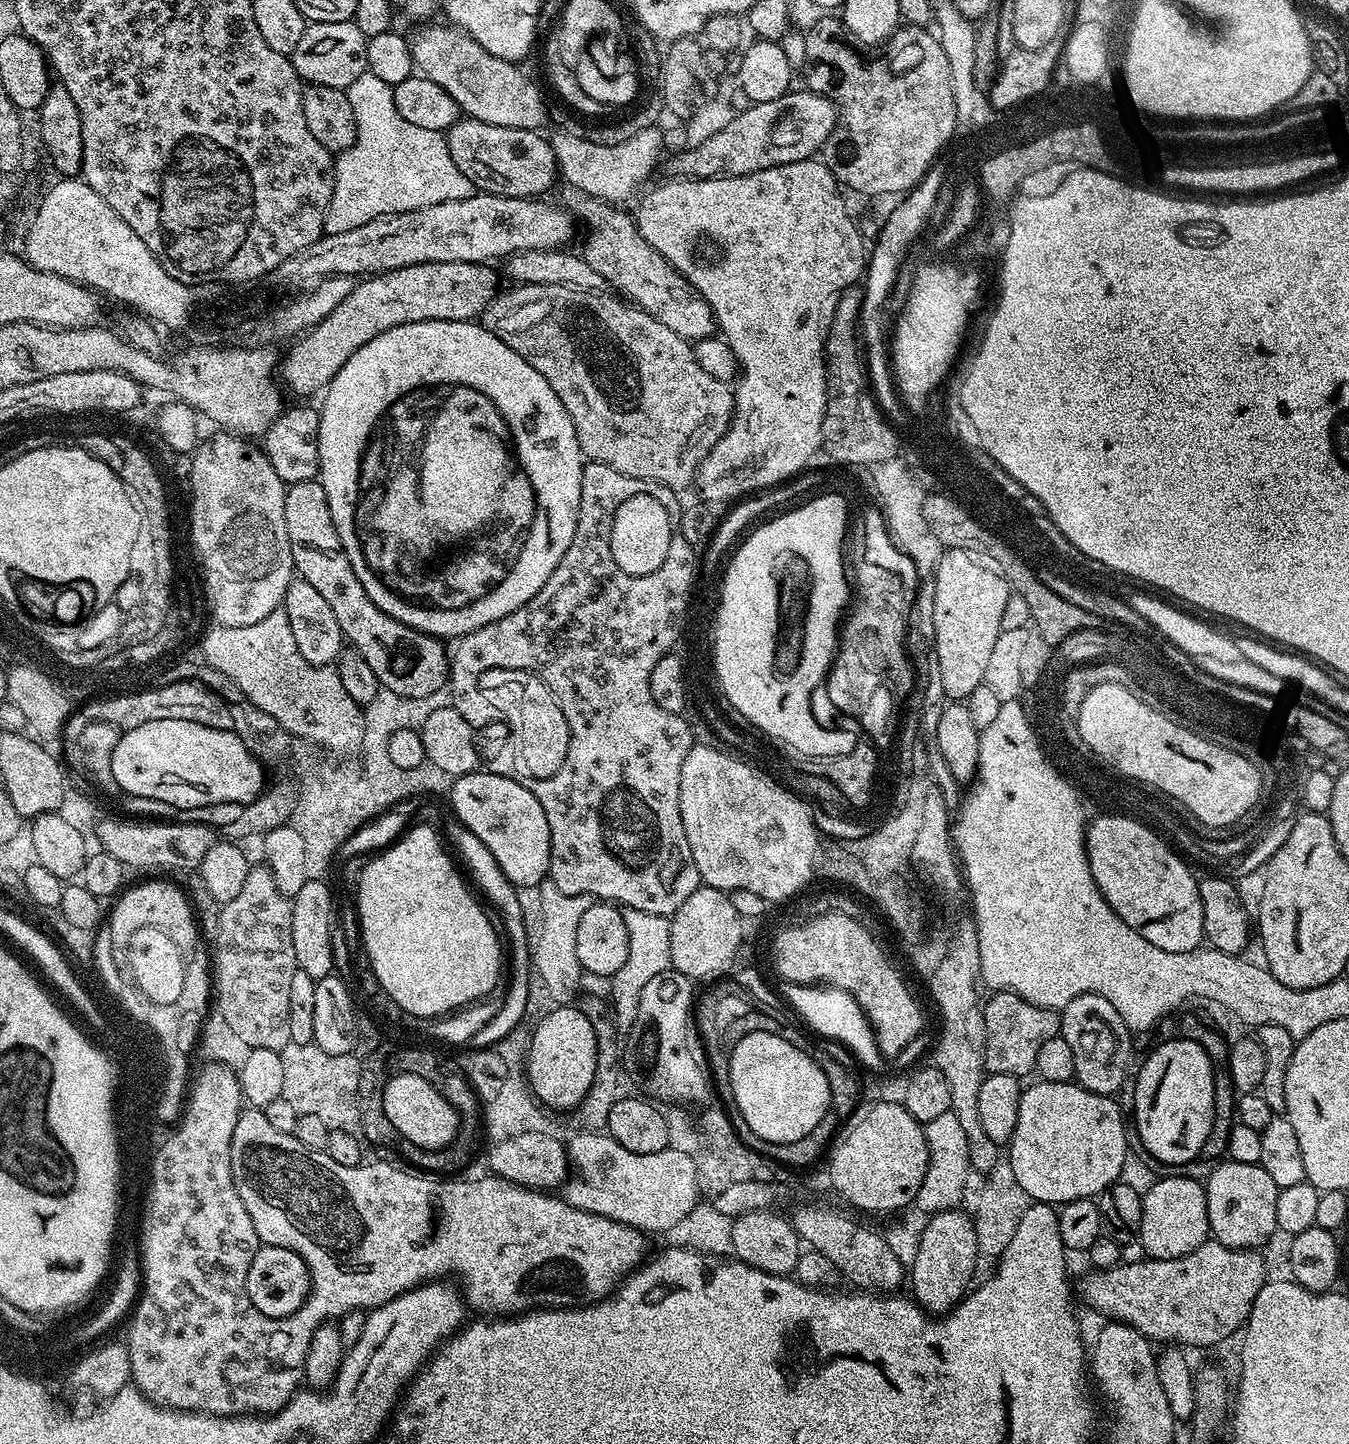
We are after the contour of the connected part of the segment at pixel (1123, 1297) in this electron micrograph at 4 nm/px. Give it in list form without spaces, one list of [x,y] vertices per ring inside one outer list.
[[[1211,1238],[1205,1240],[1202,1246],[1198,1246],[1194,1250],[1190,1250],[1190,1254],[1186,1254],[1182,1258],[1166,1258],[1165,1260],[1153,1260],[1151,1258],[1143,1258],[1144,1260],[1136,1260],[1133,1264],[1121,1262],[1115,1268],[1102,1268],[1099,1270],[1088,1270],[1088,1273],[1080,1280],[1080,1288],[1078,1284],[1078,1296],[1085,1300],[1090,1307],[1102,1315],[1108,1316],[1109,1321],[1119,1322],[1121,1324],[1129,1324],[1141,1332],[1143,1336],[1148,1337],[1153,1342],[1166,1340],[1162,1342],[1171,1342],[1176,1346],[1187,1346],[1192,1348],[1212,1348],[1215,1344],[1220,1344],[1223,1340],[1228,1340],[1232,1335],[1239,1333],[1244,1325],[1248,1323],[1248,1315],[1254,1306],[1254,1298],[1258,1298],[1258,1290],[1262,1290],[1262,1286],[1266,1283],[1266,1273],[1264,1270],[1264,1257],[1259,1251],[1251,1248],[1231,1248],[1230,1246],[1222,1246],[1217,1240]]]

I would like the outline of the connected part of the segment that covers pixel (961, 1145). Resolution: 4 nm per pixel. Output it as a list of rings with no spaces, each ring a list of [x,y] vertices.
[[[951,1110],[923,1125],[923,1130],[928,1147],[928,1165],[922,1178],[922,1186],[918,1186],[914,1208],[924,1212],[923,1214],[959,1209],[967,1174],[973,1171],[970,1150],[966,1150],[966,1133],[962,1131],[962,1126],[958,1126],[958,1118],[954,1118]]]

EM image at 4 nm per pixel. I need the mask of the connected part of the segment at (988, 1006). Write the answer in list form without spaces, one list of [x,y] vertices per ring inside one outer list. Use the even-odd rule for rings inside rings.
[[[1013,992],[991,993],[992,997],[983,1001],[984,1006],[984,1029],[986,1030],[986,1042],[984,1043],[984,1066],[989,1073],[1010,1074],[1011,1076],[1027,1077],[1027,1072],[1031,1073],[1038,1062],[1038,1050],[1050,1038],[1060,1035],[1060,1012],[1034,1006],[1026,1002],[1018,994]]]

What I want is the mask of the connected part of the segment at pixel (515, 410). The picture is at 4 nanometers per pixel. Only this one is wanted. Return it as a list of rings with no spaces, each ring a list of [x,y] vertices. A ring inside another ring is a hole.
[[[427,320],[427,321],[426,321],[426,322],[410,322],[410,323],[409,323],[409,324],[407,324],[407,325],[406,325],[406,326],[394,326],[394,327],[393,327],[393,328],[391,328],[391,329],[390,329],[390,330],[386,330],[386,331],[385,331],[385,332],[383,332],[383,333],[382,333],[382,334],[378,334],[378,335],[377,335],[377,336],[375,336],[375,337],[374,337],[374,338],[370,338],[370,342],[366,342],[366,346],[362,346],[362,347],[361,347],[361,348],[359,348],[359,349],[358,349],[358,350],[354,350],[354,354],[350,354],[350,358],[349,358],[349,359],[348,359],[348,361],[347,361],[347,362],[346,362],[346,366],[342,366],[342,370],[338,370],[338,374],[337,374],[337,375],[336,375],[336,376],[335,376],[335,377],[334,377],[334,378],[333,378],[333,379],[332,379],[332,381],[331,381],[331,382],[329,382],[329,383],[328,383],[328,387],[327,387],[327,389],[326,389],[326,391],[325,391],[325,392],[324,392],[324,393],[323,393],[323,396],[322,396],[322,399],[324,399],[324,405],[322,405],[322,406],[321,406],[321,405],[319,405],[319,408],[318,408],[318,411],[319,411],[319,413],[320,413],[320,425],[319,425],[319,426],[318,426],[318,454],[319,454],[319,455],[320,455],[320,474],[319,474],[319,477],[318,477],[318,479],[319,479],[319,481],[320,481],[320,485],[321,485],[321,486],[322,486],[322,490],[326,490],[326,502],[327,502],[327,503],[328,503],[328,504],[329,504],[329,505],[330,505],[330,518],[334,518],[334,530],[338,530],[338,538],[339,538],[339,539],[340,539],[340,541],[341,541],[341,542],[342,542],[342,546],[343,546],[343,547],[344,547],[344,553],[345,553],[345,554],[346,554],[346,558],[350,558],[350,566],[351,566],[351,567],[352,567],[352,569],[353,569],[353,570],[354,570],[354,574],[358,574],[358,582],[362,582],[362,587],[363,587],[363,588],[364,588],[364,589],[365,589],[365,590],[366,590],[366,594],[370,594],[370,602],[374,602],[374,606],[378,606],[378,610],[382,610],[382,611],[383,611],[383,612],[385,612],[385,613],[386,613],[386,614],[390,614],[390,618],[394,618],[394,619],[395,619],[395,620],[397,620],[397,621],[398,621],[398,622],[402,622],[402,623],[403,623],[403,624],[405,624],[405,625],[406,625],[406,626],[410,626],[410,627],[411,627],[411,628],[413,628],[413,629],[414,629],[414,630],[418,630],[418,631],[419,631],[419,632],[425,632],[425,633],[426,633],[426,634],[430,634],[430,635],[431,635],[431,636],[439,636],[439,637],[441,637],[441,638],[449,638],[449,637],[448,637],[448,636],[452,636],[452,637],[451,637],[451,638],[459,638],[459,637],[461,637],[461,636],[465,636],[465,635],[466,635],[466,634],[470,634],[470,633],[471,633],[471,632],[473,632],[473,631],[474,631],[474,630],[478,630],[478,629],[479,629],[479,628],[481,628],[481,627],[482,627],[482,626],[490,626],[490,622],[498,622],[498,618],[506,618],[506,614],[514,614],[514,610],[518,610],[518,606],[522,606],[522,605],[523,605],[523,604],[525,604],[525,603],[526,603],[526,602],[530,602],[530,598],[534,598],[534,594],[538,594],[538,590],[542,590],[542,586],[546,586],[546,578],[550,578],[550,574],[554,574],[554,566],[558,566],[558,562],[562,562],[562,554],[566,554],[566,550],[570,550],[570,542],[574,542],[574,530],[575,530],[575,529],[576,529],[576,527],[577,527],[577,526],[578,526],[578,510],[579,510],[579,509],[580,509],[580,503],[581,503],[581,502],[582,502],[582,470],[583,470],[583,469],[584,469],[584,466],[585,466],[585,463],[586,463],[586,457],[585,457],[585,455],[584,455],[584,453],[583,453],[583,452],[581,452],[581,450],[580,450],[580,447],[579,447],[579,446],[578,446],[578,434],[577,434],[577,433],[576,433],[576,431],[575,431],[575,430],[574,430],[574,422],[570,422],[570,414],[566,414],[566,406],[562,406],[562,402],[561,402],[561,401],[560,401],[560,399],[559,399],[559,398],[558,398],[558,394],[554,394],[554,390],[550,390],[550,382],[546,382],[546,378],[542,378],[542,374],[538,374],[538,370],[534,370],[534,366],[530,366],[530,362],[526,362],[526,358],[522,358],[522,357],[521,357],[521,356],[520,356],[520,355],[518,355],[518,354],[517,354],[517,352],[515,352],[515,351],[514,351],[514,350],[510,350],[510,346],[506,346],[506,342],[502,342],[502,341],[501,341],[501,340],[500,340],[500,338],[499,338],[499,336],[497,336],[497,335],[496,335],[496,333],[494,333],[494,332],[491,332],[491,331],[490,331],[490,330],[486,330],[486,329],[485,329],[485,328],[484,328],[484,325],[483,325],[483,323],[480,323],[480,322],[473,322],[473,321],[470,321],[470,320],[463,320],[463,321],[462,321],[462,322],[446,322],[446,321],[445,321],[445,320]],[[387,408],[388,408],[388,417],[386,417],[386,418],[385,418],[385,420],[384,420],[384,425],[382,425],[382,426],[381,426],[381,428],[380,428],[380,429],[378,429],[378,430],[377,430],[377,432],[376,432],[376,433],[374,433],[374,434],[373,434],[373,436],[372,436],[372,431],[374,431],[374,430],[375,430],[375,428],[376,428],[376,423],[378,423],[378,422],[379,422],[379,420],[380,420],[380,419],[382,419],[382,418],[383,418],[383,416],[384,416],[384,411],[386,411],[386,410],[387,410]],[[383,583],[384,583],[384,584],[389,584],[389,586],[390,586],[390,587],[392,587],[392,588],[393,588],[393,590],[394,590],[394,591],[396,591],[396,592],[401,592],[401,594],[402,594],[402,595],[404,595],[404,596],[409,596],[409,598],[410,598],[410,599],[412,599],[412,604],[411,604],[411,602],[410,602],[410,601],[408,601],[408,600],[407,600],[407,598],[406,598],[406,597],[404,597],[404,596],[399,596],[399,594],[398,594],[398,593],[396,593],[396,592],[391,592],[391,590],[390,590],[390,589],[388,589],[388,588],[387,588],[387,586],[386,586],[386,585],[384,585],[384,584],[383,584]]]

